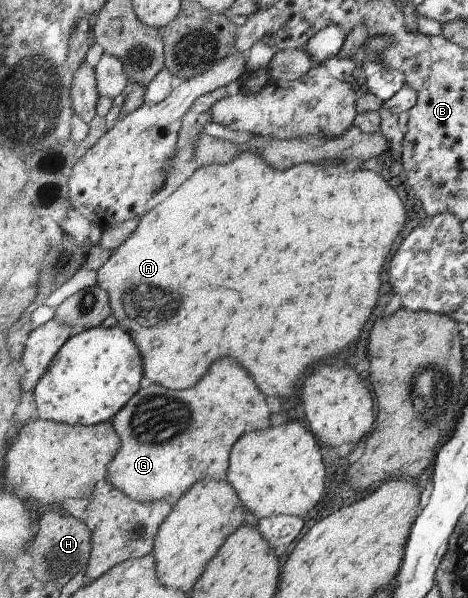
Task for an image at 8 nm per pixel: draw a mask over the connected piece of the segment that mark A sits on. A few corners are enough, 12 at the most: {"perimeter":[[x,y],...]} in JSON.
{"perimeter":[[200,168],[99,269],[145,375],[288,399],[408,217],[379,173]]}

